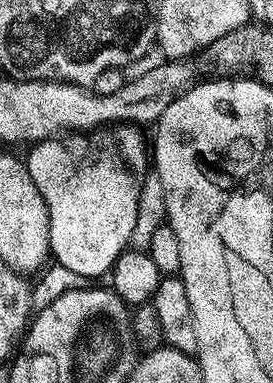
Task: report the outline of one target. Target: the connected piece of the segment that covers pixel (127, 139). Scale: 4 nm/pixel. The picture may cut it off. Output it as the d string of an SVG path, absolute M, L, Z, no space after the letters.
M121 124L113 134L113 147L109 154L101 154L96 158L93 154L84 154L84 137L69 136L66 142L60 142L60 137L45 138L36 143L27 157L27 165L31 172L31 180L35 180L35 188L43 196L47 204L49 217L49 249L56 264L75 272L83 280L105 275L117 263L117 257L129 246L131 232L135 228L135 216L139 212L139 196L145 169L150 169L151 154L147 149L147 138L140 134L133 124Z

